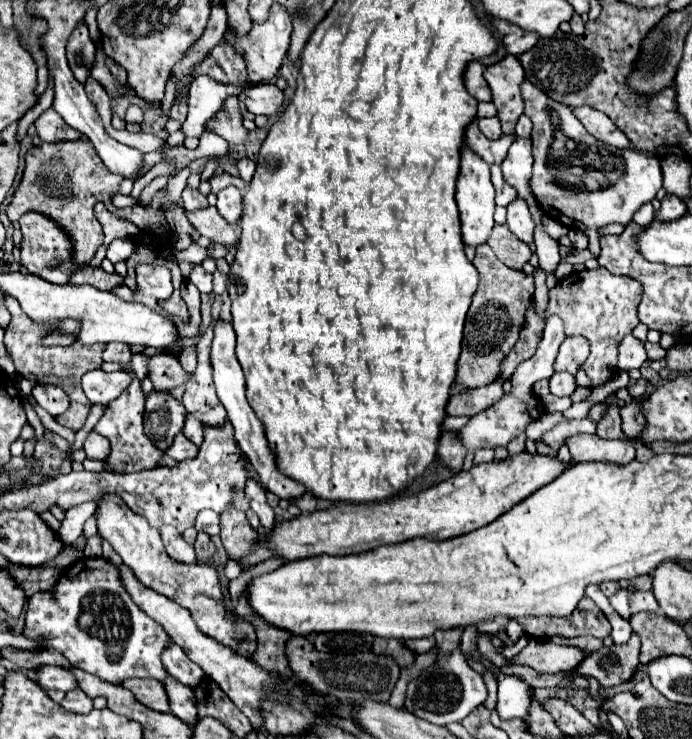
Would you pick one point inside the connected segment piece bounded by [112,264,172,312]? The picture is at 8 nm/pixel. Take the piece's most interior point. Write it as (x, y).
(153, 283)

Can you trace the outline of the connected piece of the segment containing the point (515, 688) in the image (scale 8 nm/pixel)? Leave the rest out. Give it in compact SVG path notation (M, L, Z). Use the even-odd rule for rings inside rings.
M500 668L498 672L498 714L502 720L524 718L530 706L530 686L514 676L504 676Z

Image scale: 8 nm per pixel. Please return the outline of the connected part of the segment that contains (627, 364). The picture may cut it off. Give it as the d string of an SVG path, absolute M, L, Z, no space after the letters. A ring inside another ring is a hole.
M632 334L624 336L618 348L618 370L632 370L640 368L646 360L646 350L644 344L638 342Z

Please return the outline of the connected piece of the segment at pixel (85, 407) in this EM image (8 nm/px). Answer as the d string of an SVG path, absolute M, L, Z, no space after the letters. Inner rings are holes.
M18 318L18 324L10 322L8 330L6 330L6 336L4 336L4 346L6 346L6 352L10 354L16 370L20 376L24 378L30 378L38 384L56 384L60 386L68 396L70 396L70 408L60 414L56 420L70 428L70 430L80 430L86 422L86 416L90 412L90 402L88 398L84 396L82 388L80 388L80 376L84 376L88 370L96 370L100 368L102 364L102 350L104 346L68 346L68 348L62 348L62 346L42 346L42 338L34 336L32 342L28 338L28 324L26 318Z

